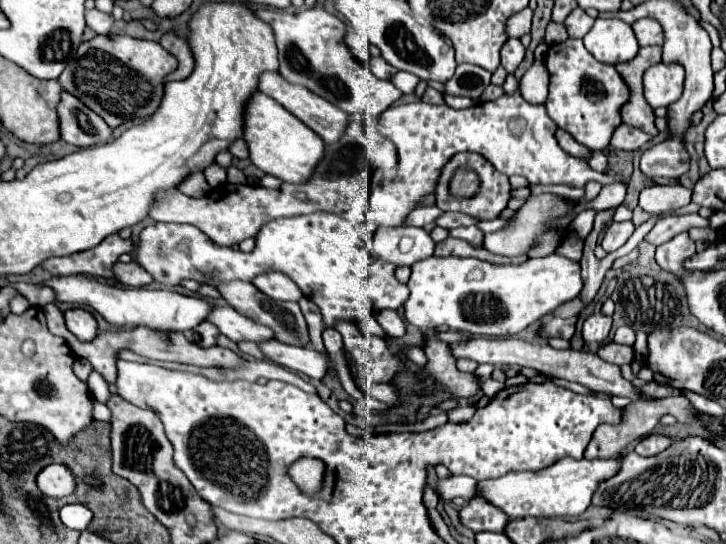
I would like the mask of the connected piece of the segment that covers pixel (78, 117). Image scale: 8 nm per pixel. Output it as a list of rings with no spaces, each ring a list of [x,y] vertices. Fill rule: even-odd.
[[[67,92],[61,94],[57,112],[61,138],[77,148],[105,144],[113,138],[113,130],[103,122],[103,118]]]

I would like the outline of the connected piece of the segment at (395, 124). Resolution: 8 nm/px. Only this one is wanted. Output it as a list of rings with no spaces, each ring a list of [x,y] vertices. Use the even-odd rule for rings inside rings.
[[[519,90],[513,94],[503,94],[501,98],[493,102],[481,102],[477,108],[465,108],[465,110],[453,110],[445,104],[433,106],[425,102],[415,102],[415,104],[401,104],[401,106],[391,106],[385,110],[379,120],[379,132],[387,136],[395,146],[399,154],[399,166],[397,166],[397,180],[387,184],[387,186],[375,186],[369,196],[369,208],[377,220],[379,226],[401,226],[407,214],[413,210],[413,206],[427,194],[433,194],[435,182],[439,176],[441,166],[457,152],[477,152],[483,154],[499,172],[511,176],[519,174],[529,180],[529,184],[567,184],[575,188],[583,188],[585,182],[597,180],[601,184],[607,184],[609,178],[591,170],[583,160],[573,158],[561,146],[557,144],[555,138],[555,122],[547,116],[543,104],[529,104]]]

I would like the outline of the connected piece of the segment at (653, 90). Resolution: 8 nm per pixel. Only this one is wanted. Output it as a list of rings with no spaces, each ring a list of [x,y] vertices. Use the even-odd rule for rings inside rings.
[[[659,62],[643,74],[645,98],[653,108],[673,104],[683,92],[685,70],[679,64]]]

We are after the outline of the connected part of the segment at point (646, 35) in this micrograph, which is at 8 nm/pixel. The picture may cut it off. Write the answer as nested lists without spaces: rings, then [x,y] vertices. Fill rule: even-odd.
[[[641,18],[633,22],[633,32],[637,36],[639,46],[661,46],[663,44],[663,26],[653,18]]]

